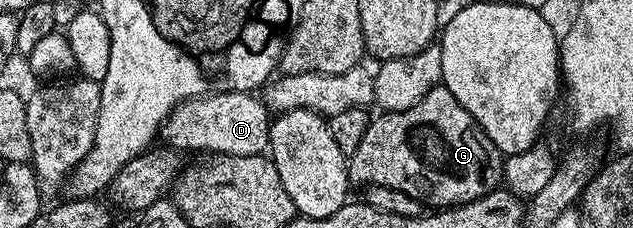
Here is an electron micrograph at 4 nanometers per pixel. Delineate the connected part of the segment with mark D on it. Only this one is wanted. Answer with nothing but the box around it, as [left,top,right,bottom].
[160,91,271,155]

